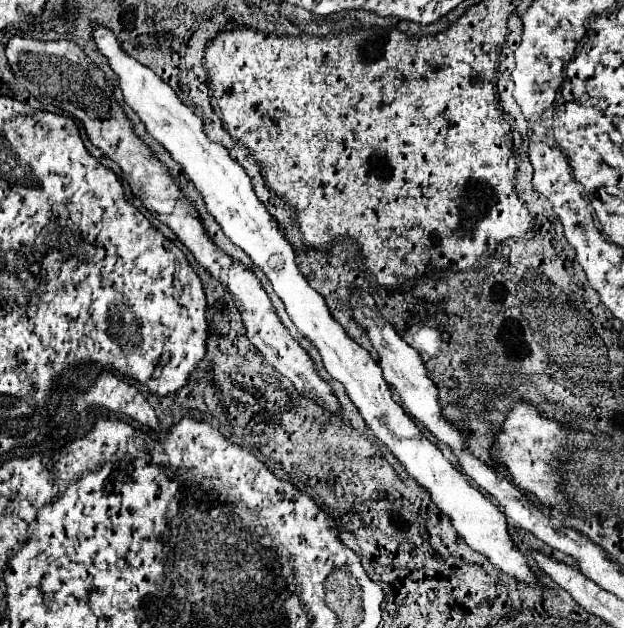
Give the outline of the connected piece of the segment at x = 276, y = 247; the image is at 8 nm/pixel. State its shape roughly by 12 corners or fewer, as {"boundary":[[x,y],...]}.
{"boundary":[[116,35],[94,43],[146,131],[264,271],[372,433],[458,535],[536,585],[504,513],[392,399],[228,149]]}

